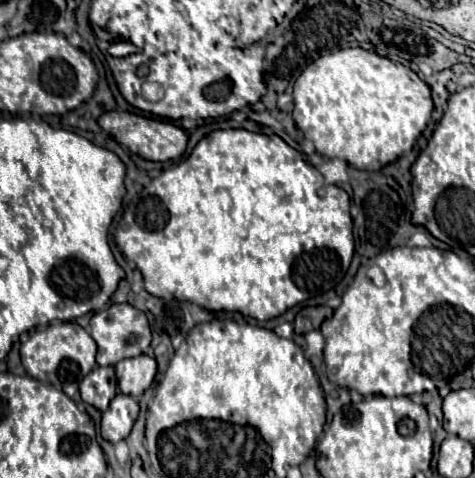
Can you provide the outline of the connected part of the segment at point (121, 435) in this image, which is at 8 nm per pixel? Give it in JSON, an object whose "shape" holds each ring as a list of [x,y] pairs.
{"shape":[[[117,393],[111,399],[109,409],[101,415],[101,437],[111,443],[119,443],[131,433],[137,413],[139,413],[137,401],[129,395]]]}

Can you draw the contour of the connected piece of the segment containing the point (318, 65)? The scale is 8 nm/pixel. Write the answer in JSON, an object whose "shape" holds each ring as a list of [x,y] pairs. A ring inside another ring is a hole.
{"shape":[[[341,49],[313,61],[295,81],[293,89],[295,109],[293,119],[303,135],[313,141],[319,155],[329,159],[343,159],[357,169],[379,171],[381,167],[393,163],[403,153],[411,151],[417,137],[431,119],[433,101],[429,85],[419,79],[409,67],[393,63],[387,57],[379,57],[375,51],[365,49]]]}

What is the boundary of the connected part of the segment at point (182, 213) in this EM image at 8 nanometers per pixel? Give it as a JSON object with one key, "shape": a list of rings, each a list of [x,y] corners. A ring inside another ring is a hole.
{"shape":[[[221,129],[213,131],[207,137],[203,137],[191,155],[177,163],[175,167],[163,171],[159,177],[155,177],[143,191],[141,191],[141,201],[137,205],[135,219],[129,227],[117,227],[115,239],[123,251],[123,255],[137,265],[137,269],[143,273],[145,279],[145,289],[153,297],[161,299],[177,299],[177,301],[191,301],[203,309],[209,311],[239,311],[247,317],[267,321],[271,317],[277,317],[291,309],[293,305],[307,301],[315,295],[321,295],[329,289],[333,289],[343,275],[349,269],[351,257],[354,255],[355,241],[353,238],[353,223],[349,215],[349,195],[337,187],[337,185],[327,185],[323,175],[303,159],[303,155],[289,147],[281,137],[277,135],[263,135],[263,133],[253,133],[247,129]],[[317,189],[325,189],[325,195],[317,195]]]}

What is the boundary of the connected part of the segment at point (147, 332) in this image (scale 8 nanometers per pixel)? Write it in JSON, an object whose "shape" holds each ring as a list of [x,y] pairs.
{"shape":[[[113,303],[107,309],[97,311],[91,317],[91,337],[97,344],[96,362],[98,365],[115,365],[121,359],[137,357],[145,353],[151,345],[151,329],[143,311],[129,303]]]}

